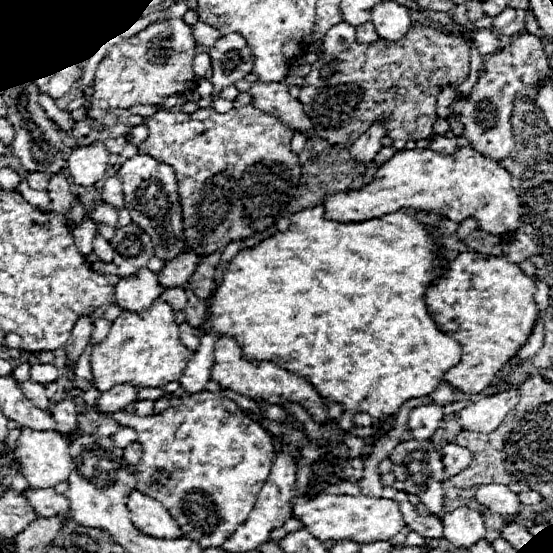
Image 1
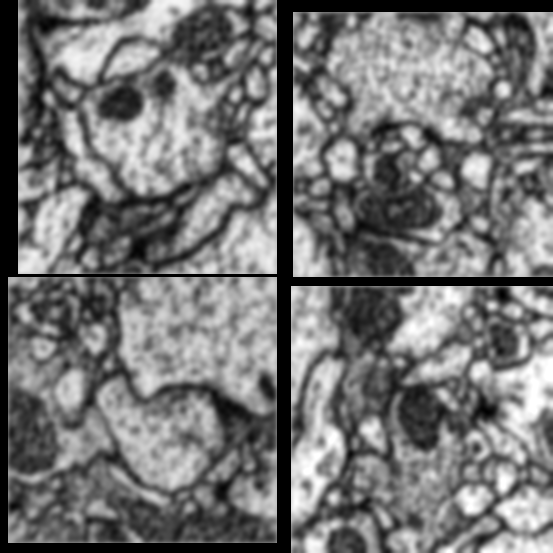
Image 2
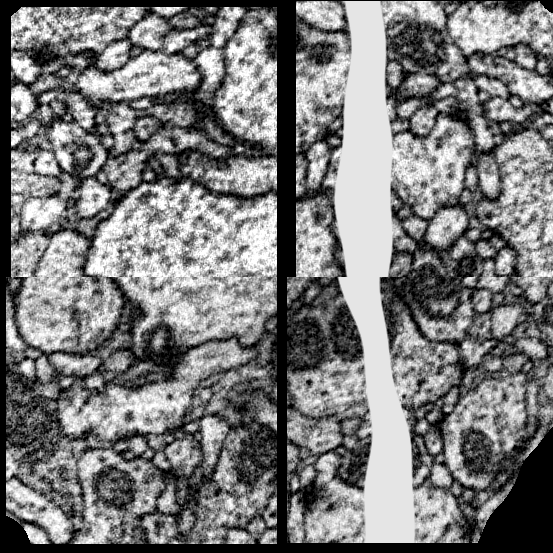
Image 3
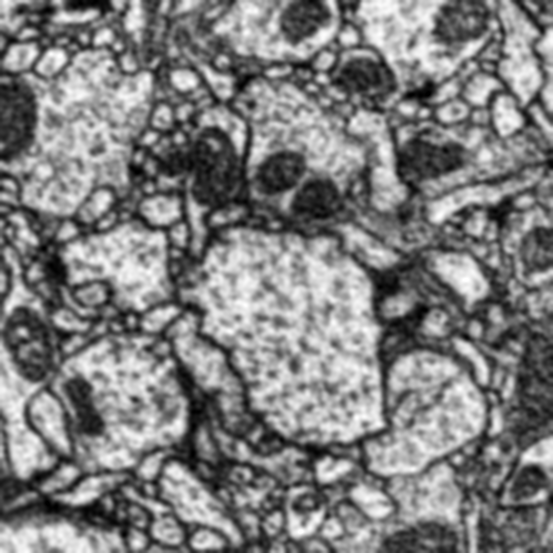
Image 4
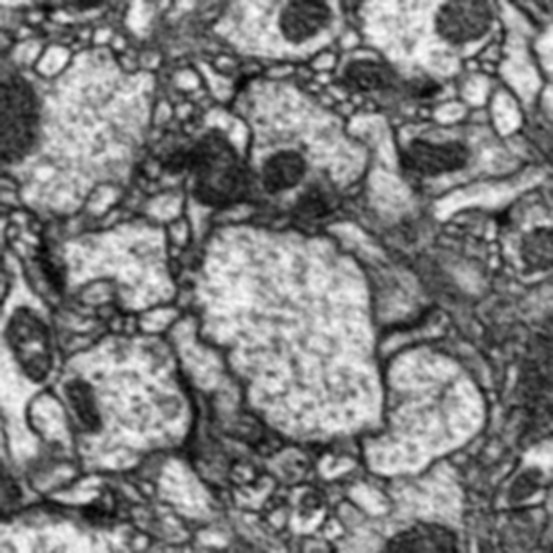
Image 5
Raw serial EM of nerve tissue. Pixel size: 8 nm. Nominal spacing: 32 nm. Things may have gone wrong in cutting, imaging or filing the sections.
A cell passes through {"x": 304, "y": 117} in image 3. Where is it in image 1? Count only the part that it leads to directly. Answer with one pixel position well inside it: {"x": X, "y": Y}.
{"x": 205, "y": 460}

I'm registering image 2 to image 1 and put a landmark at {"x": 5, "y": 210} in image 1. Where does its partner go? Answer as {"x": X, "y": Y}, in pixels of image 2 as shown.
{"x": 471, "y": 73}

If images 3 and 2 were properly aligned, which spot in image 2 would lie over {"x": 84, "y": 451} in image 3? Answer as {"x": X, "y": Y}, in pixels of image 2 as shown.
{"x": 302, "y": 540}

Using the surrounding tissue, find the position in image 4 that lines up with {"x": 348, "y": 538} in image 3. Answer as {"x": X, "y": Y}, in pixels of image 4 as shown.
{"x": 424, "y": 33}

